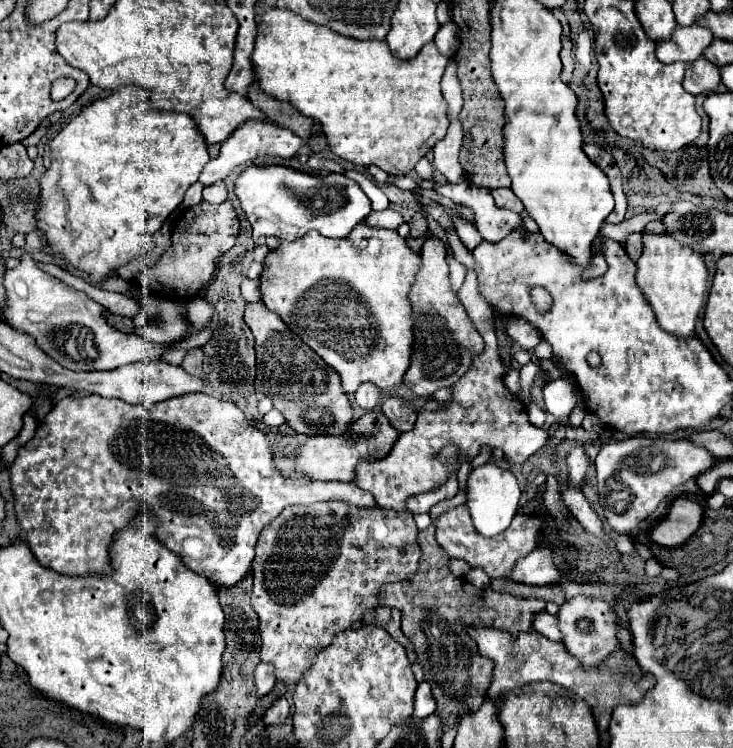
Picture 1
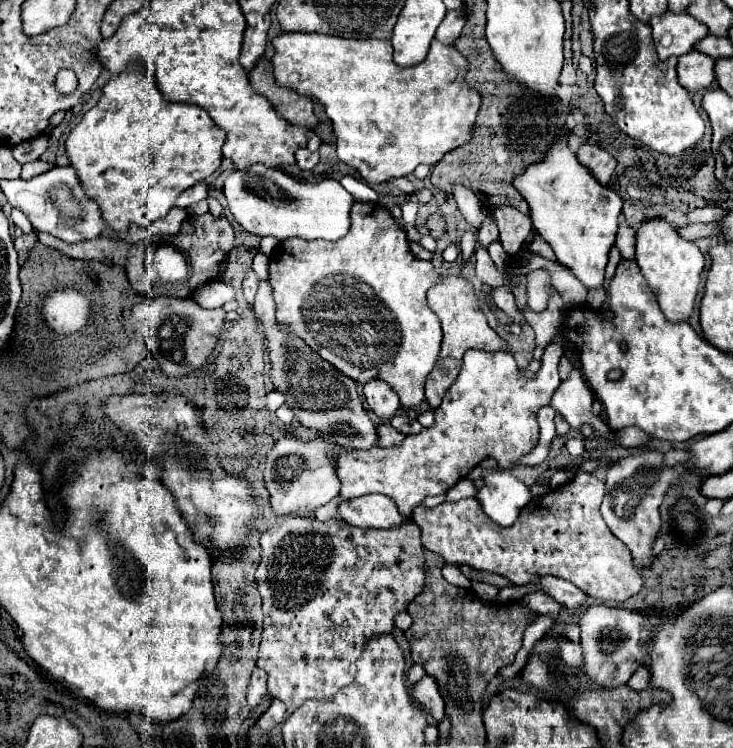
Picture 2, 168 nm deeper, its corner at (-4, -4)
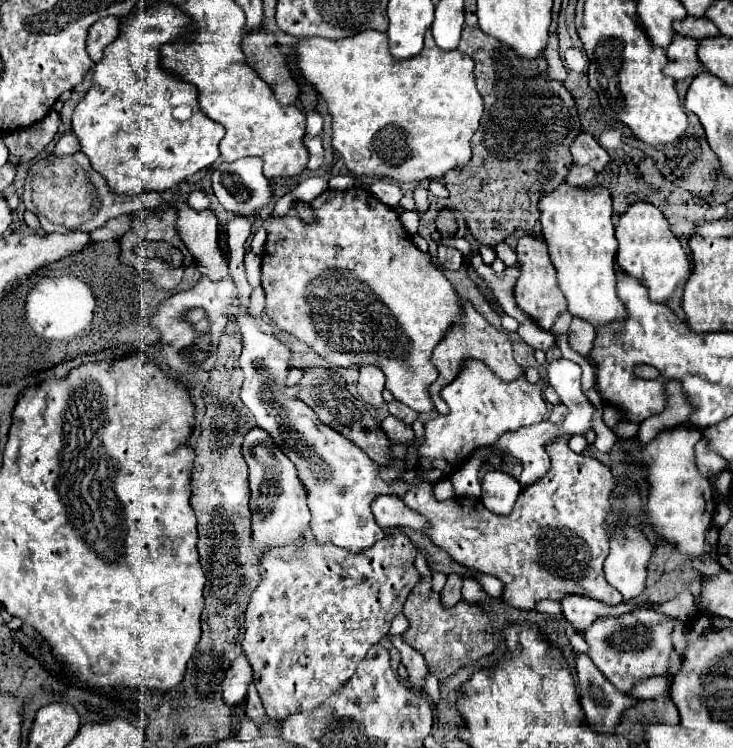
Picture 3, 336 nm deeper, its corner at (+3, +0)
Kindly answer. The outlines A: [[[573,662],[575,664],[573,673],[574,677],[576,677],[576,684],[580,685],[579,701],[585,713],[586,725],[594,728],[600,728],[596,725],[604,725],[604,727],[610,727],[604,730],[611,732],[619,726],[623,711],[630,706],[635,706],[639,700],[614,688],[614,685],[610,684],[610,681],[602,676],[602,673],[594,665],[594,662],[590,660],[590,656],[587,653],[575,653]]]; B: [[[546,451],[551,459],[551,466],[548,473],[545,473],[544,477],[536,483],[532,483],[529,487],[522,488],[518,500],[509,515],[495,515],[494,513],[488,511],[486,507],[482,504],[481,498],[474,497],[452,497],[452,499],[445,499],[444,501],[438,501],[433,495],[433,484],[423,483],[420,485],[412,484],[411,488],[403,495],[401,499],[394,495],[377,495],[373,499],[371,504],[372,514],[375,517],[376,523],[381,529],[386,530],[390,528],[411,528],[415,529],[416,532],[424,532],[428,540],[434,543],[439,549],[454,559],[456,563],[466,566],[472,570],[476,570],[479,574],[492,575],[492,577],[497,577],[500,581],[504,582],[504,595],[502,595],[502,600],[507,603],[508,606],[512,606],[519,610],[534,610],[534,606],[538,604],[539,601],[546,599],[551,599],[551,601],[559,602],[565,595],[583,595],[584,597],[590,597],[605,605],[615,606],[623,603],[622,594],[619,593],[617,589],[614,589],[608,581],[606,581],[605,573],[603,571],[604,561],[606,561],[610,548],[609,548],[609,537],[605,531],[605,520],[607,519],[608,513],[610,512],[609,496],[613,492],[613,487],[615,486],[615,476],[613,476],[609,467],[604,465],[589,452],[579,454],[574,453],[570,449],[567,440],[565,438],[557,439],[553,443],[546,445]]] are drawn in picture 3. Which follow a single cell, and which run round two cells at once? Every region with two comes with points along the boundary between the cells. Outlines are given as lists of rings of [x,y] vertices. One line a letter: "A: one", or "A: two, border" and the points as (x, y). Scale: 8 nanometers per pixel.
A: one
B: two, border (401, 498), (408, 507), (419, 512), (427, 520), (427, 526), (422, 531)

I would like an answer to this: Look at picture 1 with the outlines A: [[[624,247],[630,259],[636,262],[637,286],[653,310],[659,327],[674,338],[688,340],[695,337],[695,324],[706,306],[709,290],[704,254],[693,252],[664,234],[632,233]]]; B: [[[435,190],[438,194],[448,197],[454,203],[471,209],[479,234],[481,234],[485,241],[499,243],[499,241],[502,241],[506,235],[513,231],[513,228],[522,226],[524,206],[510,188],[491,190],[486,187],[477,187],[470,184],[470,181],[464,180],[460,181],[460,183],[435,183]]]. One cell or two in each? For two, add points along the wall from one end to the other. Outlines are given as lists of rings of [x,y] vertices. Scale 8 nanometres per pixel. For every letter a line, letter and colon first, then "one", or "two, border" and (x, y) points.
A: two, border (642, 234), (642, 251), (637, 261)
B: two, border (492, 190), (492, 197), (499, 206), (522, 214)

